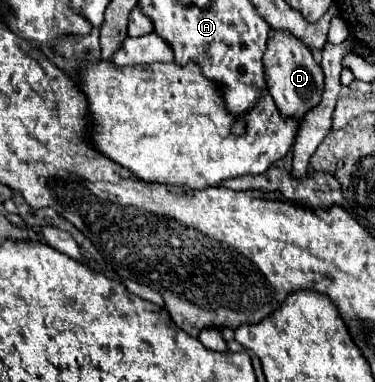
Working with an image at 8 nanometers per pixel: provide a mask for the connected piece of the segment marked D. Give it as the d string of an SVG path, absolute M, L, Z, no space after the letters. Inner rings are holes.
M272 28L272 34L268 34L264 68L264 74L268 78L268 90L284 116L304 116L320 102L320 92L324 86L322 70L312 58L308 46L304 46L298 38L292 38L292 34L288 34L286 30Z

